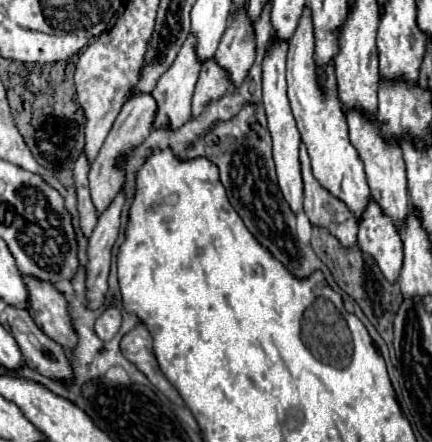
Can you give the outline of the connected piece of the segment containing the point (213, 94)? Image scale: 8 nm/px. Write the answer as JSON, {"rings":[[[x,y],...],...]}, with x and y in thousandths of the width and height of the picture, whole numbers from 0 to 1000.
{"rings":[[[486,133],[477,143],[468,143],[468,161],[449,201],[449,219],[444,219],[444,265],[463,265],[468,251],[477,247],[477,238],[486,229],[505,229],[519,219],[519,210],[528,206],[523,192],[523,165],[514,165],[514,156],[505,156],[500,138]]]}

